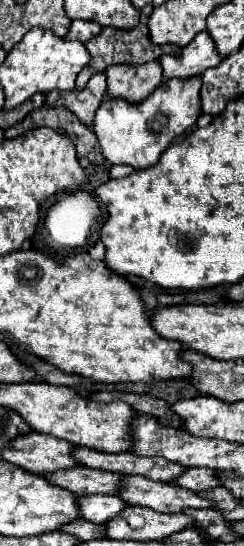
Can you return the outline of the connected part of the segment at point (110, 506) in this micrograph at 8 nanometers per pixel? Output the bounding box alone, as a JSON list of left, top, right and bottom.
[79,494,129,524]

